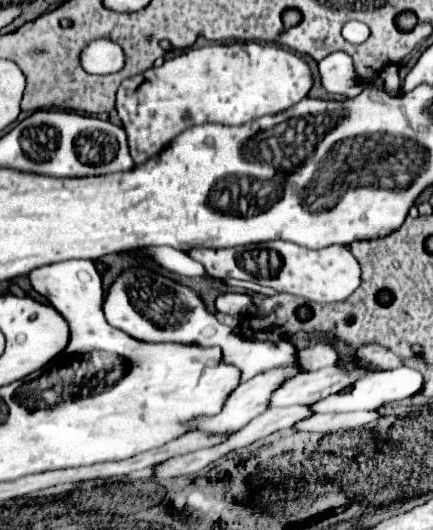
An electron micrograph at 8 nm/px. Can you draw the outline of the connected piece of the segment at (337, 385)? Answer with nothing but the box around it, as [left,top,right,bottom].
[270,365,368,405]

